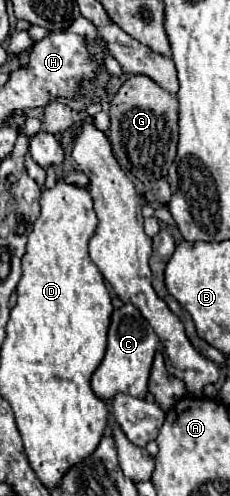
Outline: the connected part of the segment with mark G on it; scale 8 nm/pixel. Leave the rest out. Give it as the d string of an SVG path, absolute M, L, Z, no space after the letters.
M146 75L128 77L110 107L110 143L118 163L134 171L142 183L152 183L166 177L168 167L176 157L178 143L178 99L166 93Z

